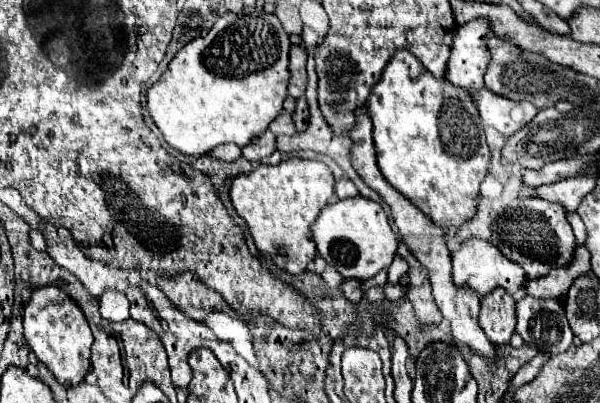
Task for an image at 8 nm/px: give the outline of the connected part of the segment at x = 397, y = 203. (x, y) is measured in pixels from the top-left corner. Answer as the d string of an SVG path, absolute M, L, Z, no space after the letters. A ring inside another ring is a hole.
M365 109L357 111L357 127L349 135L355 141L355 145L353 145L353 167L363 177L363 181L387 201L387 205L393 211L395 225L399 227L399 233L401 233L405 245L413 251L413 255L421 261L421 265L425 265L429 269L429 281L431 281L431 287L433 287L435 303L437 303L439 311L443 313L443 317L451 323L451 331L453 331L453 337L455 337L457 345L471 349L473 353L481 355L489 365L495 365L497 363L497 351L489 343L489 339L485 337L485 333L481 331L481 325L479 325L479 309L481 309L479 297L469 289L457 289L453 285L453 281L451 281L451 257L449 257L449 249L445 247L443 229L433 227L433 221L429 217L425 217L417 207L413 207L407 199L403 199L383 179L383 175L377 167L377 161L375 161L375 149L373 149L373 139L371 139L371 119L369 119ZM357 141L361 141L361 145L357 145Z

